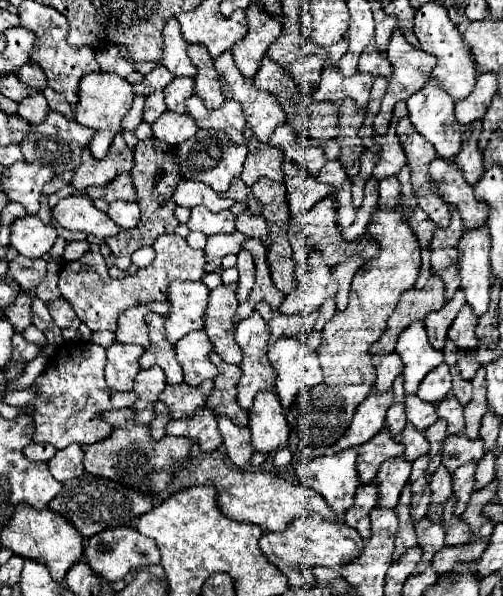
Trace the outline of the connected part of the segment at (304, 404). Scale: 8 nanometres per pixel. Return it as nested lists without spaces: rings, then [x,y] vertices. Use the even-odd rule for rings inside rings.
[[[377,207],[377,211],[371,215],[365,235],[379,243],[379,257],[361,265],[351,283],[347,309],[343,313],[337,313],[329,323],[325,323],[321,331],[325,343],[319,345],[317,355],[325,379],[317,389],[299,393],[295,405],[287,409],[287,421],[291,427],[287,447],[291,449],[293,461],[297,463],[327,455],[335,441],[347,431],[357,405],[367,399],[375,383],[375,369],[371,365],[369,347],[383,335],[387,319],[395,311],[401,293],[413,289],[419,275],[419,241],[399,209],[383,211],[381,207]]]

